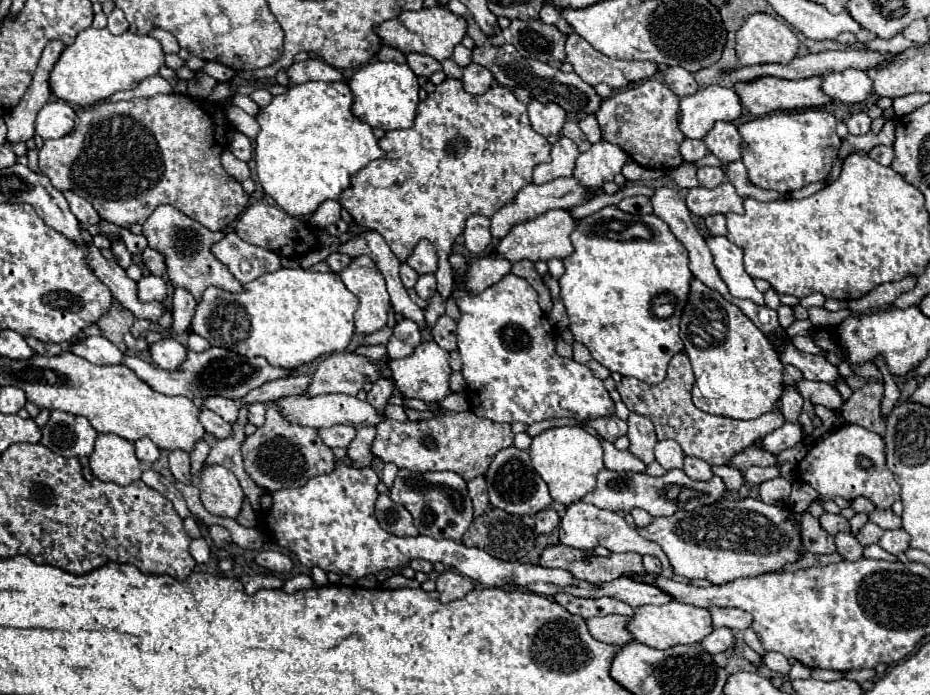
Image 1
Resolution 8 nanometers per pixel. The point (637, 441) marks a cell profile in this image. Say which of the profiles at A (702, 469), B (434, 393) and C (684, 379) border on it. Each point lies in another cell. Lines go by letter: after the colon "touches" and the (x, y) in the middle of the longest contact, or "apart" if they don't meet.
A: apart
B: apart
C: touches (651, 423)

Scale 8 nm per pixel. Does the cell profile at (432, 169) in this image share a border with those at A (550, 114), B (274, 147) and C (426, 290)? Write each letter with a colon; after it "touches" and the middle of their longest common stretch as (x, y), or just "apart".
A: touches (531, 124)
B: touches (365, 165)
C: touches (436, 282)

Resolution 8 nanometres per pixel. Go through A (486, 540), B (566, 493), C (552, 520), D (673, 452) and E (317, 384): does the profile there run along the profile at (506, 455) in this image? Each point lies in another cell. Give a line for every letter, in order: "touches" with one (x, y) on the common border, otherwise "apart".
A: touches (507, 512)
B: touches (539, 475)
C: touches (541, 509)
D: apart
E: apart

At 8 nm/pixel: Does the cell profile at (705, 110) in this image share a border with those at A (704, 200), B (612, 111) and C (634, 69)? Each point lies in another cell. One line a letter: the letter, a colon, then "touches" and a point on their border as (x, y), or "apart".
A: apart
B: touches (677, 122)
C: apart

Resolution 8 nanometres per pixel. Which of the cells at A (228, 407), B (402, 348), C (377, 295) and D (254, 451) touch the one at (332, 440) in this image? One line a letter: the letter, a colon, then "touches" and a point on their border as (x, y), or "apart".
A: apart
B: apart
C: apart
D: touches (323, 441)

